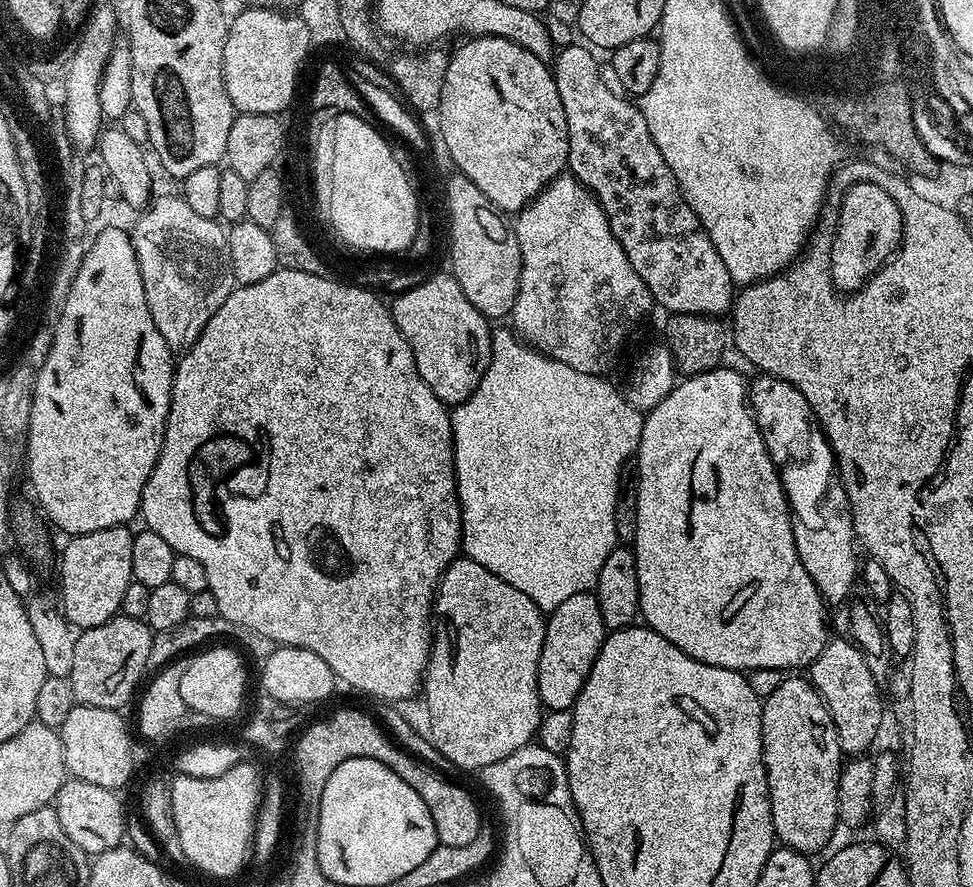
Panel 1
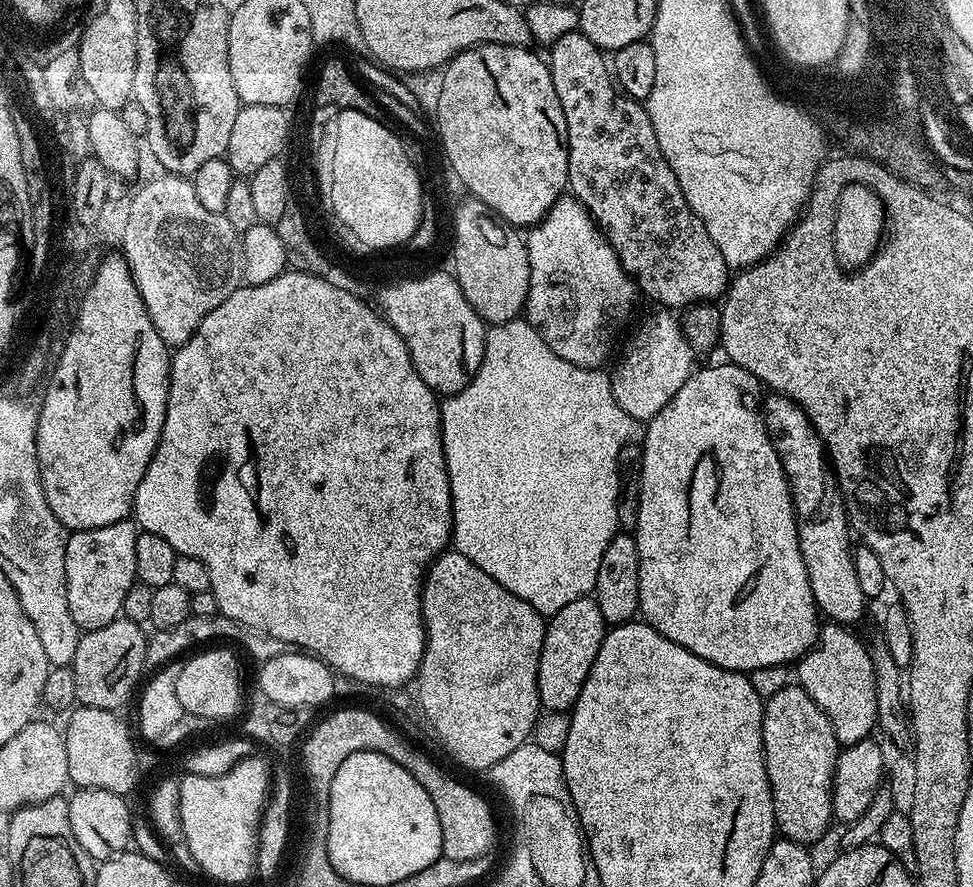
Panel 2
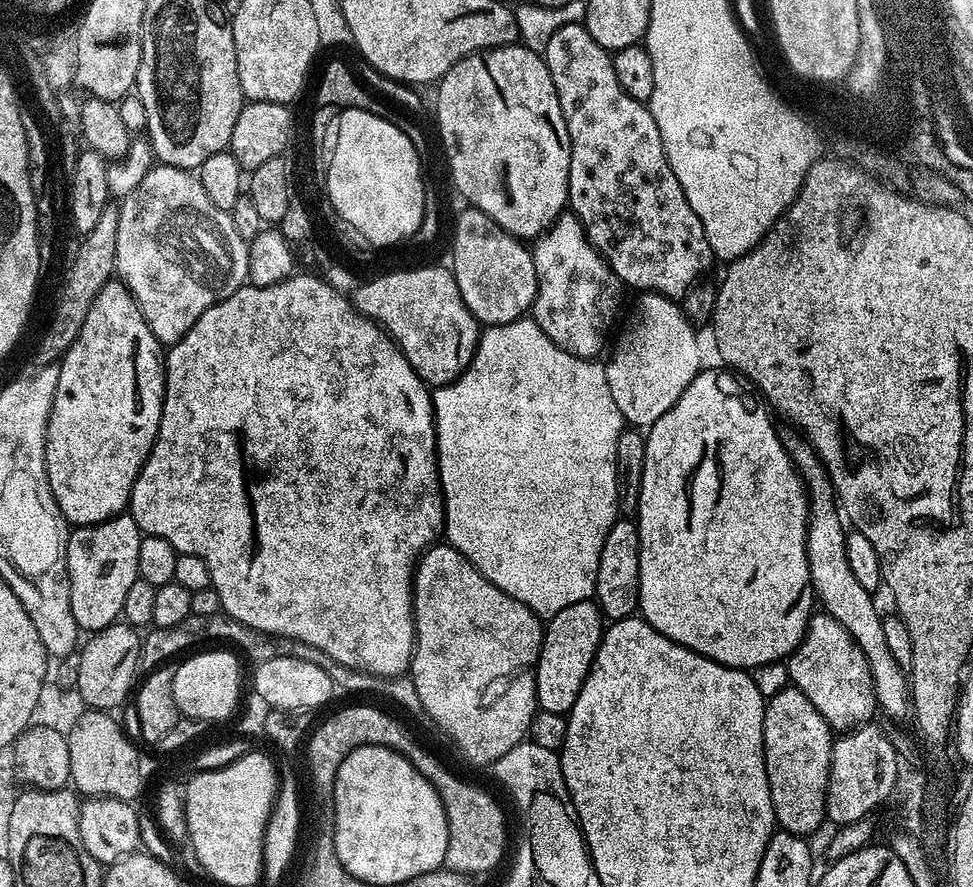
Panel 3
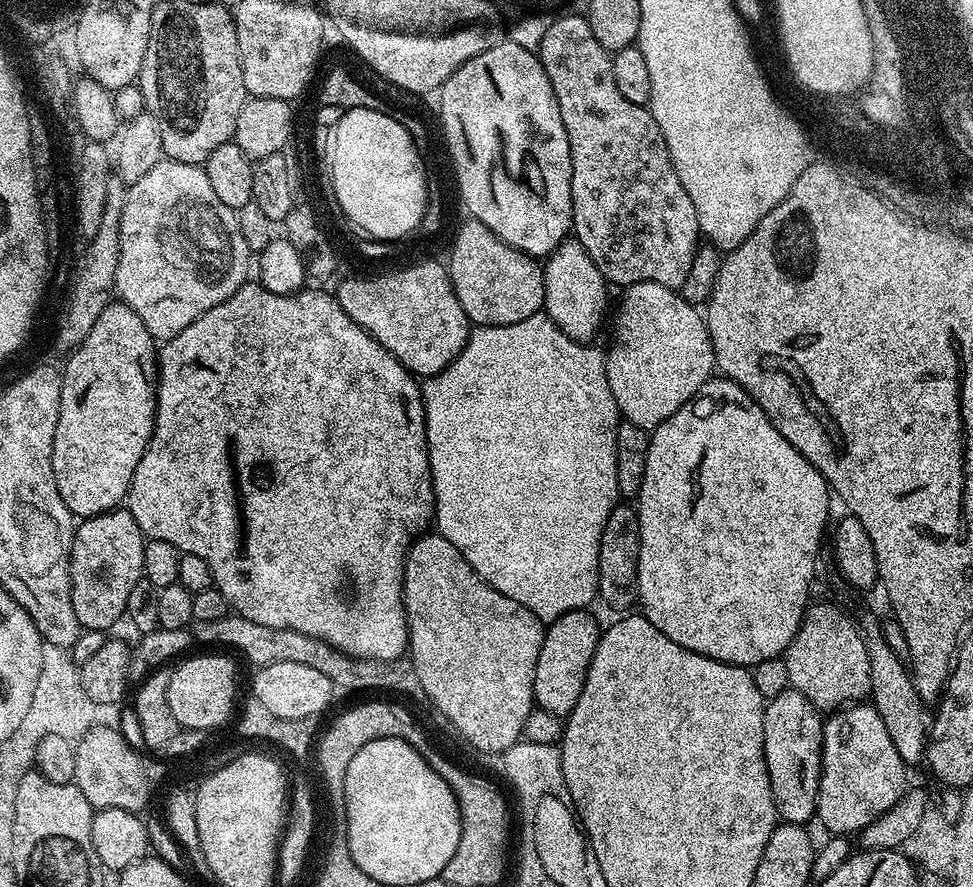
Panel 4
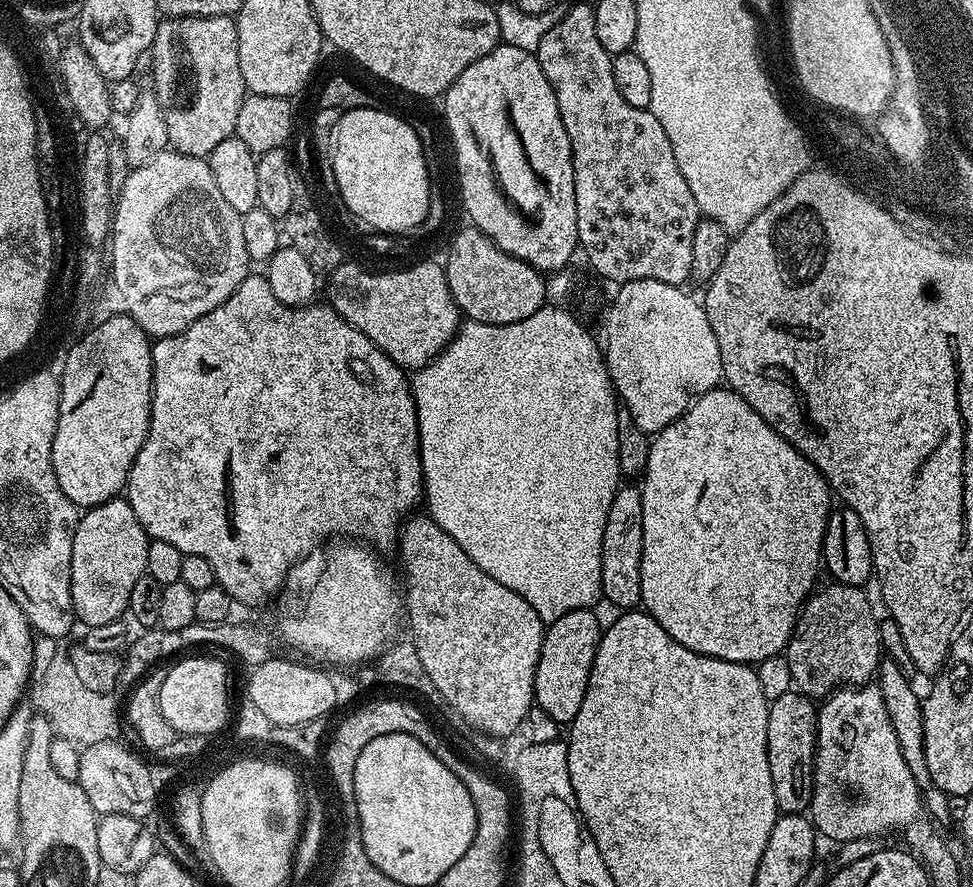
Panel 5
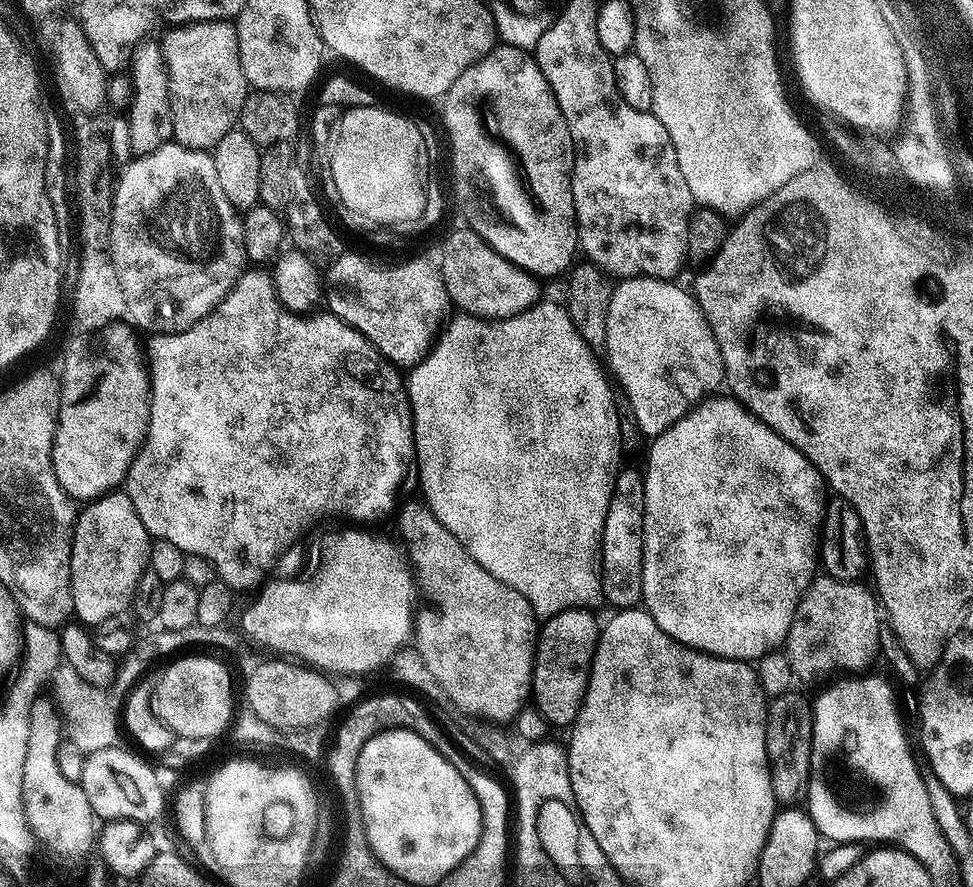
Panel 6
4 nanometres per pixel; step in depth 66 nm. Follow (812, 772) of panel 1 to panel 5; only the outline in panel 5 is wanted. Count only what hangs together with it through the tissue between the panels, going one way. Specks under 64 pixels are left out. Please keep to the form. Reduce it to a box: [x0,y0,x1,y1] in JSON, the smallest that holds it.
[768,690,818,814]

